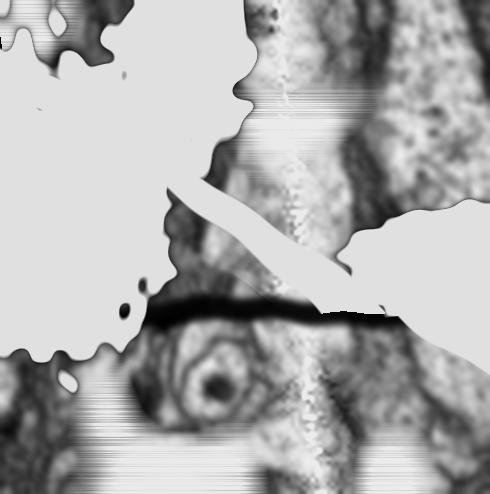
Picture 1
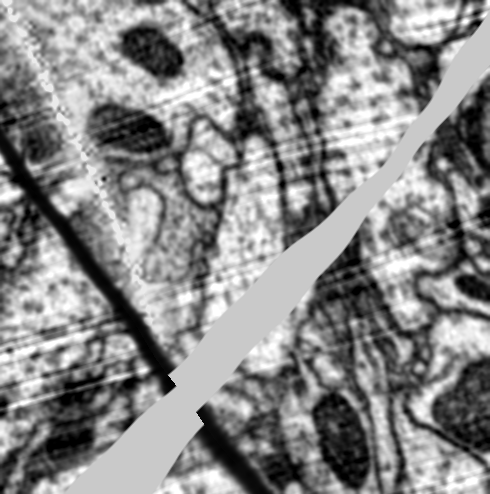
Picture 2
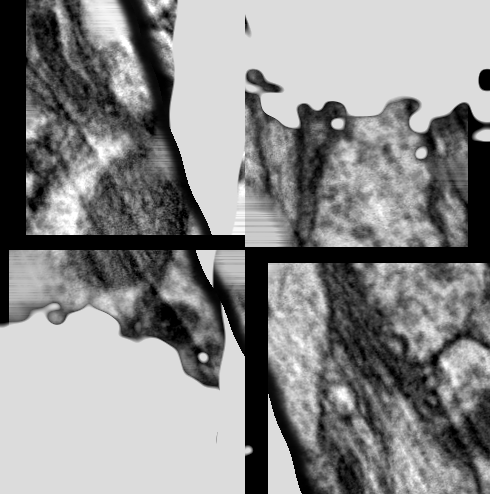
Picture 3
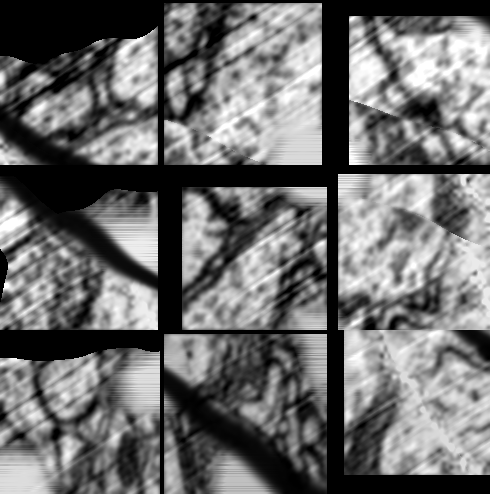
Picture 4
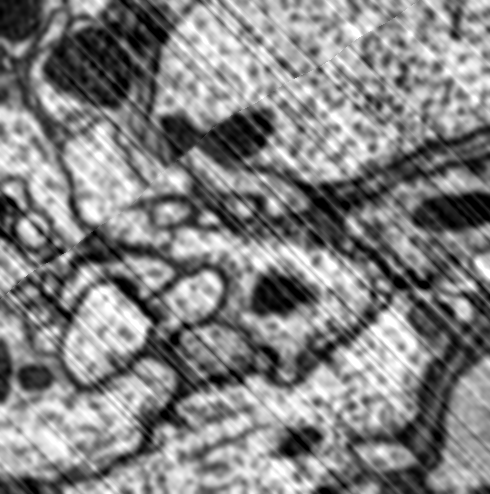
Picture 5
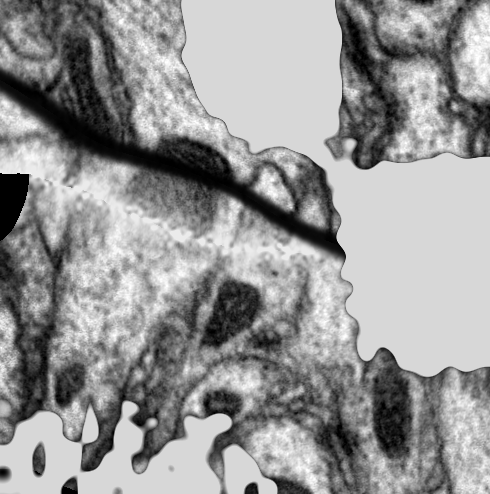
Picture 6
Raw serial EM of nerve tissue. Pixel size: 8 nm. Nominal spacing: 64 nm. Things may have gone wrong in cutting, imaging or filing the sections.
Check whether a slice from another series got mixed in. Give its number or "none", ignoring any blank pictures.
5

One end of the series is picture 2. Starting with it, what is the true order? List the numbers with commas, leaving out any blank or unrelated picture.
2, 6, 3, 1, 4

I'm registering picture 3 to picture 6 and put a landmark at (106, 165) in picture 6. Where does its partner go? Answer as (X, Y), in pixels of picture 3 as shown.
(74, 185)

